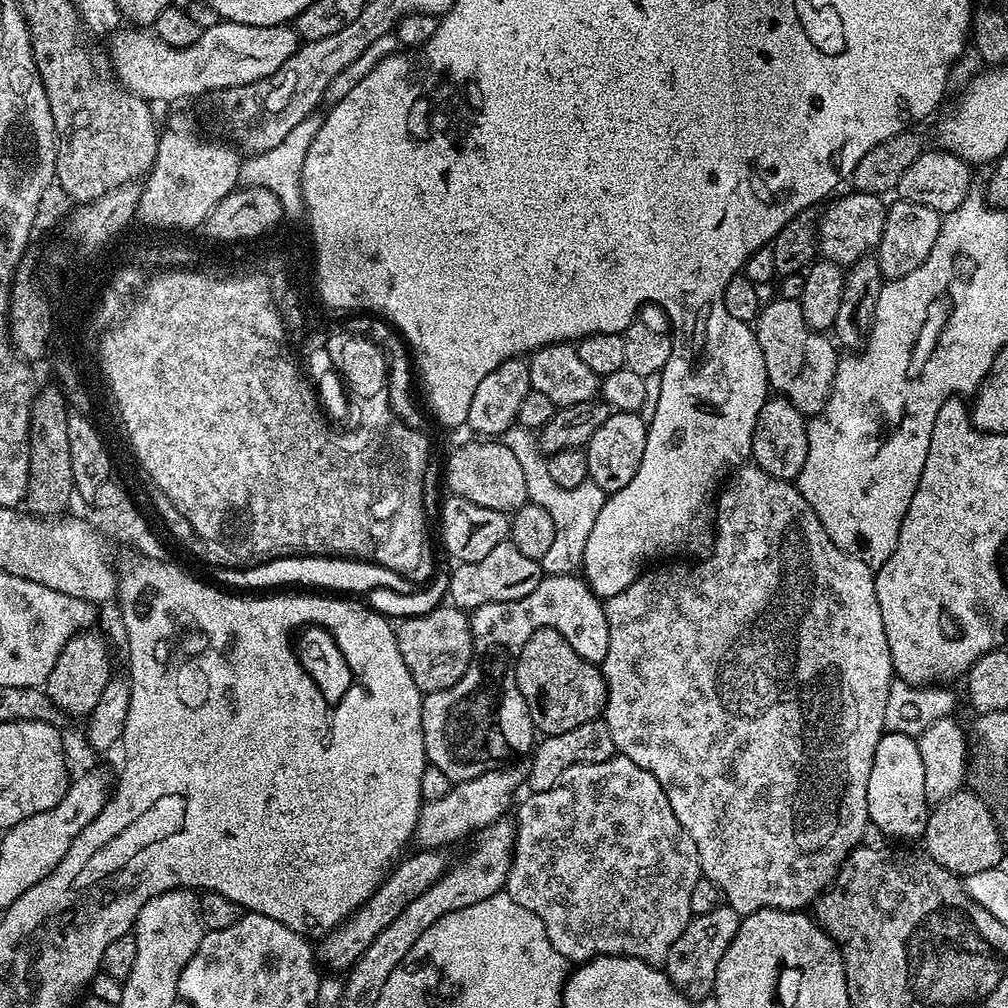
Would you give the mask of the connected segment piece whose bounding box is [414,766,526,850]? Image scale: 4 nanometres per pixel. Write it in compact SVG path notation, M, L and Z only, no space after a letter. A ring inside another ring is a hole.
M501 766L490 770L486 774L478 774L478 778L470 778L453 783L452 788L442 798L434 798L421 803L416 827L415 843L421 849L438 848L447 849L447 844L452 844L462 836L475 834L481 828L488 828L495 820L501 819L504 812L512 804L516 791L522 788L526 780L523 767Z

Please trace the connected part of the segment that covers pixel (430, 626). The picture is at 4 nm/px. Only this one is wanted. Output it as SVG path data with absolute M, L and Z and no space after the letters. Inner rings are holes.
M444 602L420 616L407 616L395 625L398 651L421 694L446 690L466 674L472 661L472 622L465 609Z

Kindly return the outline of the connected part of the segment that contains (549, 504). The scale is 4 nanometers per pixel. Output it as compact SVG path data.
M512 425L503 433L500 441L513 451L517 461L521 463L529 501L546 509L554 521L553 545L540 560L540 567L545 575L550 576L567 576L575 573L583 565L586 539L589 538L598 512L604 505L606 493L589 480L572 488L558 486L554 478L550 477L547 461L541 456L539 437L533 429Z

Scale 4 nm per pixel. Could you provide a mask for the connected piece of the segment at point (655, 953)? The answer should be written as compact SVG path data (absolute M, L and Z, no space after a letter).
M619 754L611 756L606 762L593 764L579 764L570 766L566 774L550 790L542 790L525 795L524 805L520 813L514 816L516 826L516 849L512 852L512 865L508 875L506 891L518 906L526 906L538 918L542 918L542 926L546 926L546 938L554 946L558 954L562 954L565 961L583 962L592 960L595 956L633 956L644 960L653 966L659 965L666 957L670 946L678 939L678 934L686 930L686 926L693 918L690 910L690 894L694 886L702 879L698 846L694 846L694 838L686 834L682 822L674 818L674 810L670 810L670 802L654 774L642 770L638 762L630 762L630 758Z

